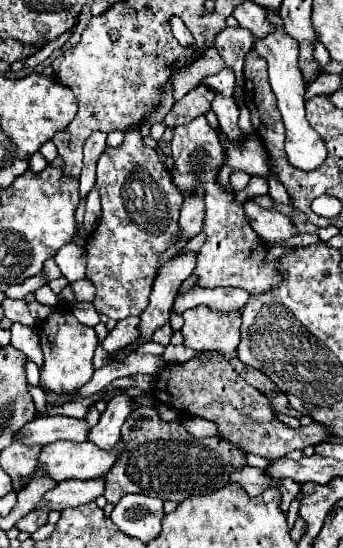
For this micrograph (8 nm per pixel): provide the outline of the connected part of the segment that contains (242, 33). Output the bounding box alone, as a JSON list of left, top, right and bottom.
[214,27,252,97]

